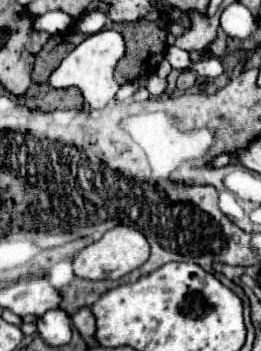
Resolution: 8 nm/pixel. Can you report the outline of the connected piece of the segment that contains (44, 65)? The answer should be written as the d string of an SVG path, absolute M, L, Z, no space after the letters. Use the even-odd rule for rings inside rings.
M59 33L59 35L53 35L45 47L37 53L37 59L35 59L35 67L33 67L33 81L35 83L47 83L51 71L85 39L87 35L81 35L81 33Z

